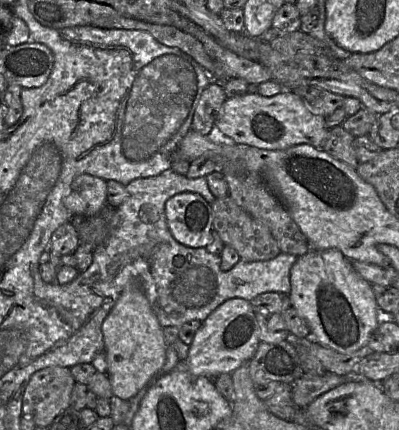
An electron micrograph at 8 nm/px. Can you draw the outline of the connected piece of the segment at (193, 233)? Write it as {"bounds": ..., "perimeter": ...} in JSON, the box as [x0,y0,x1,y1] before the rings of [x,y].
{"bounds":[165,192,213,248],"perimeter":[[[183,192],[165,204],[165,216],[172,236],[191,248],[203,248],[210,242],[213,231],[211,205],[199,194]]]}

